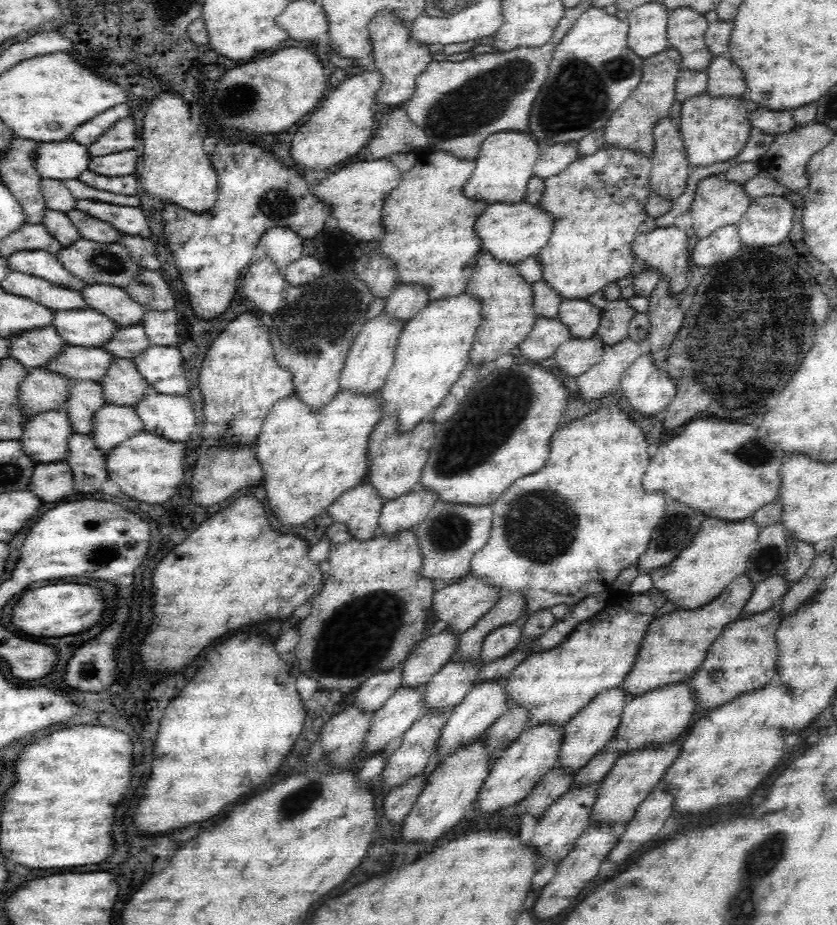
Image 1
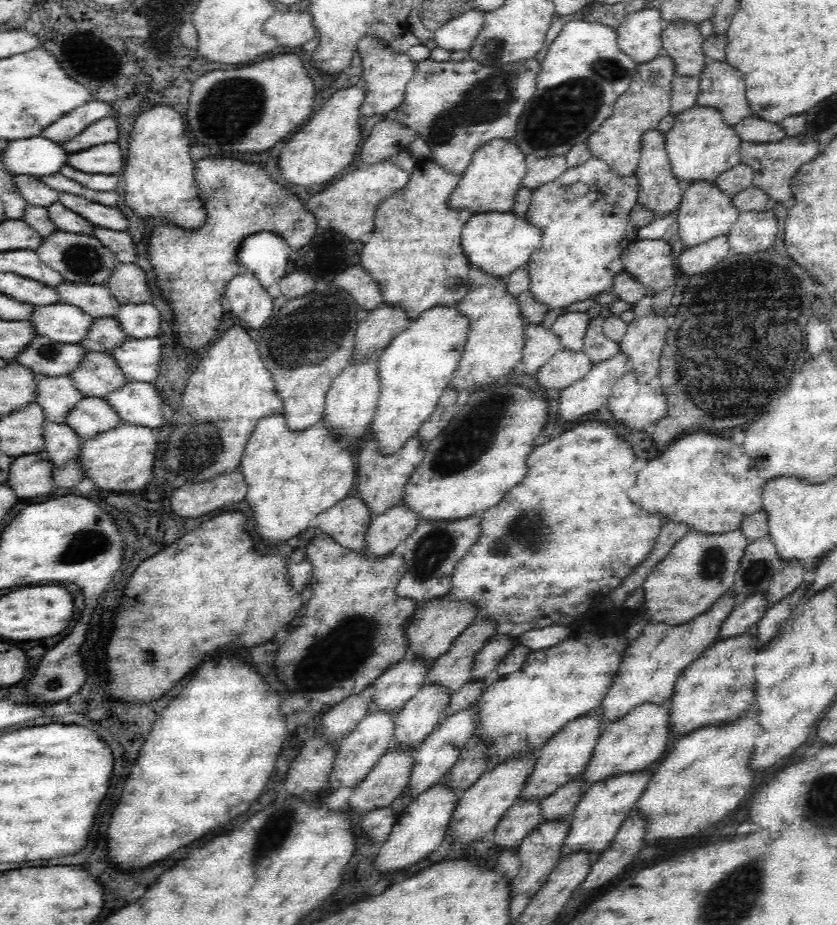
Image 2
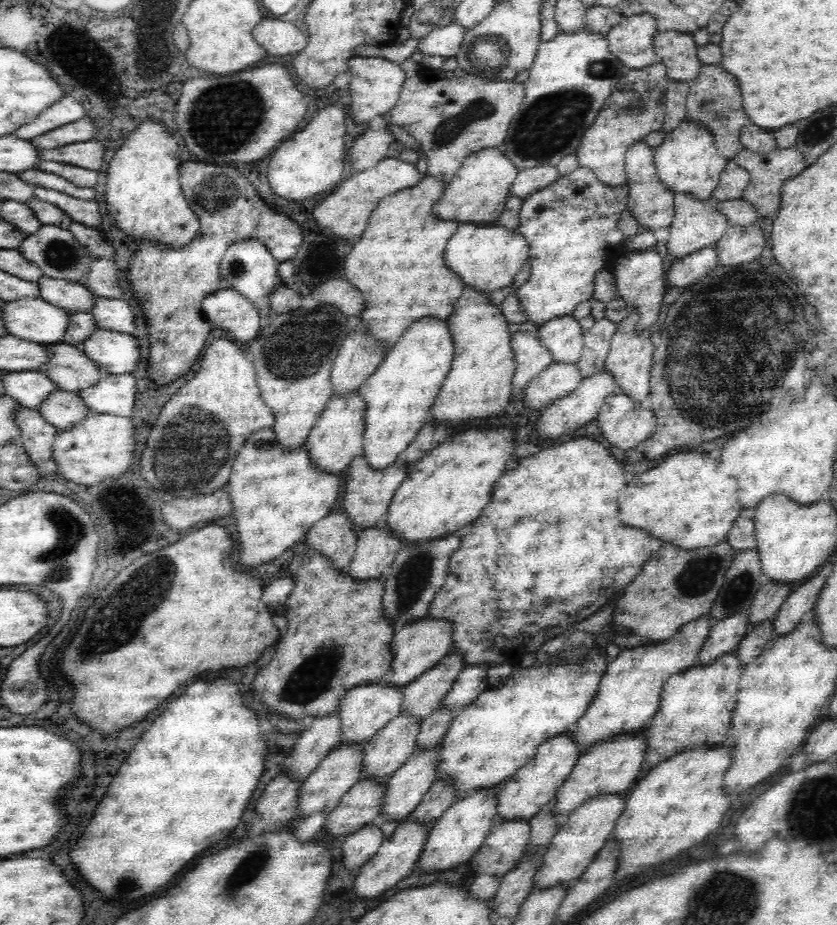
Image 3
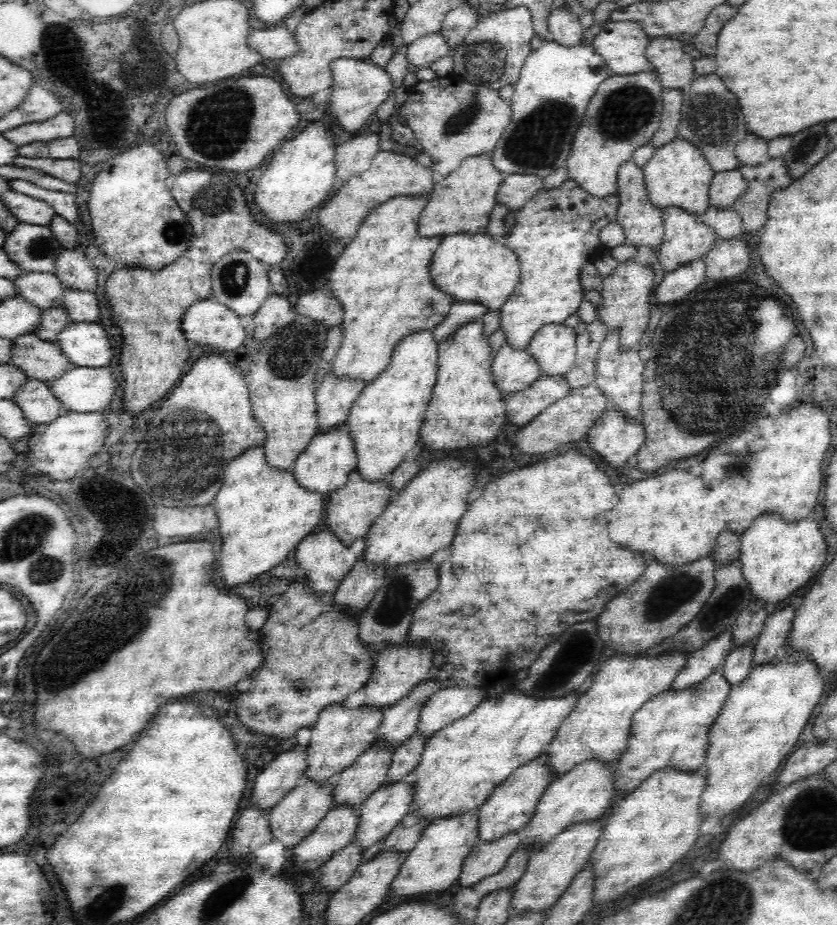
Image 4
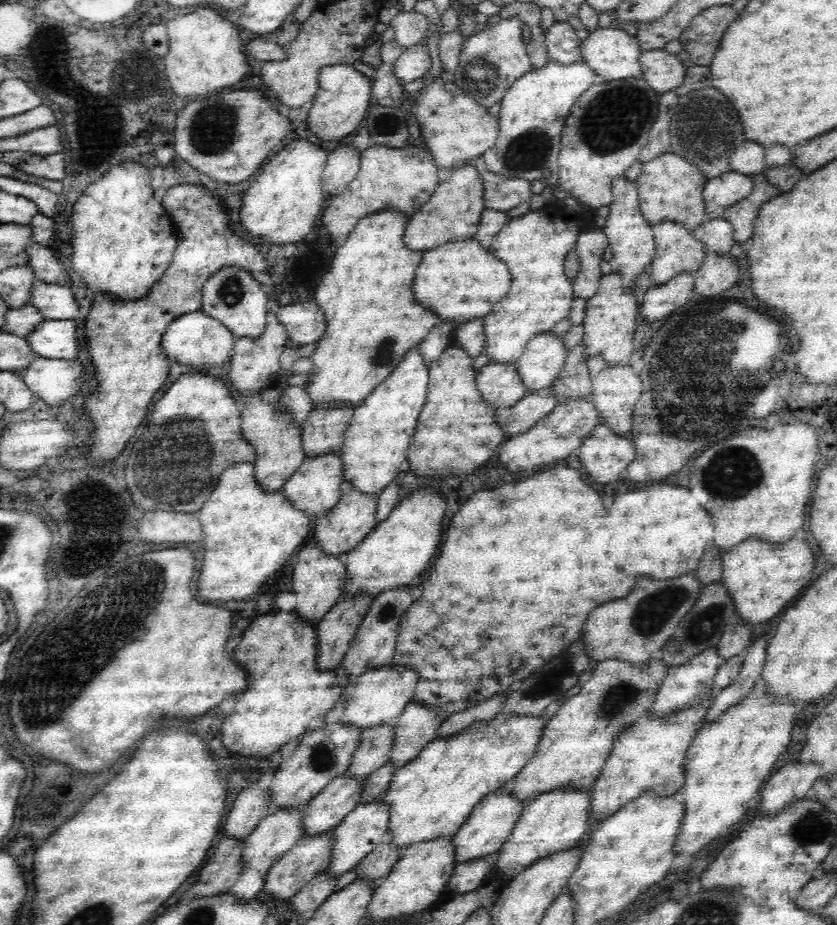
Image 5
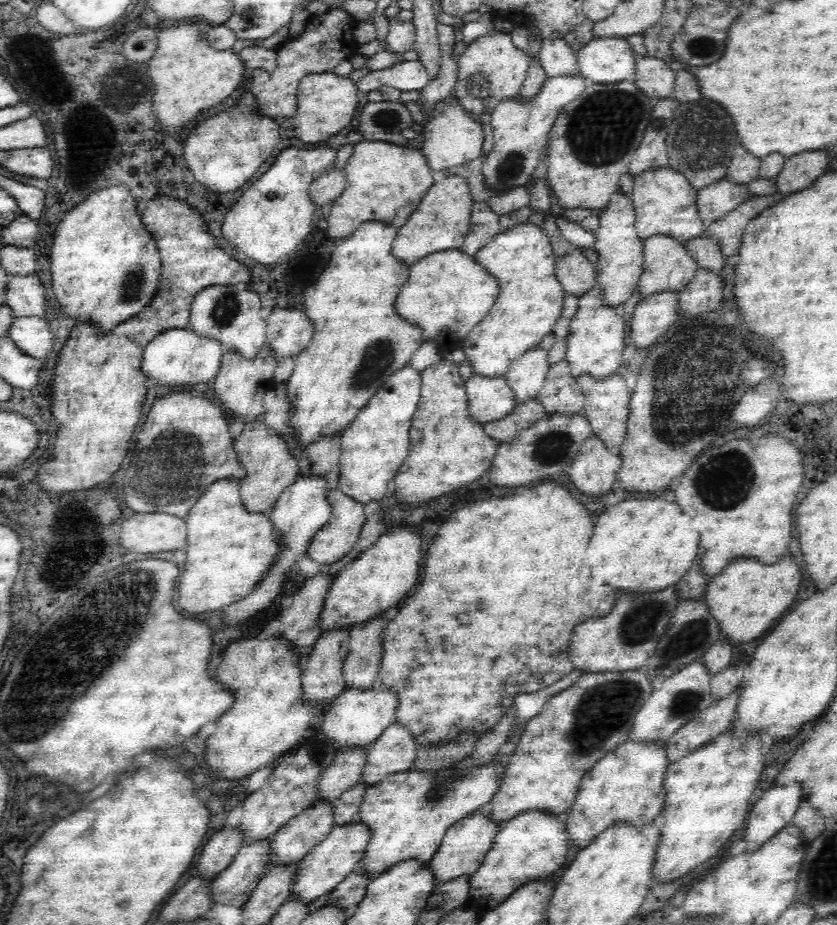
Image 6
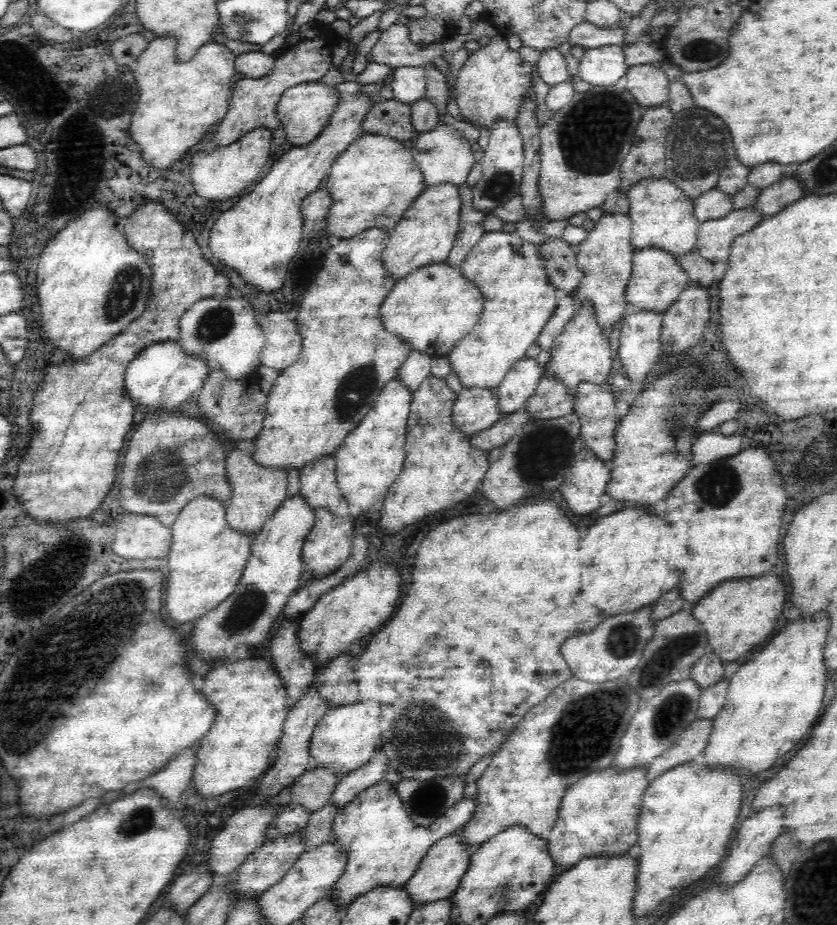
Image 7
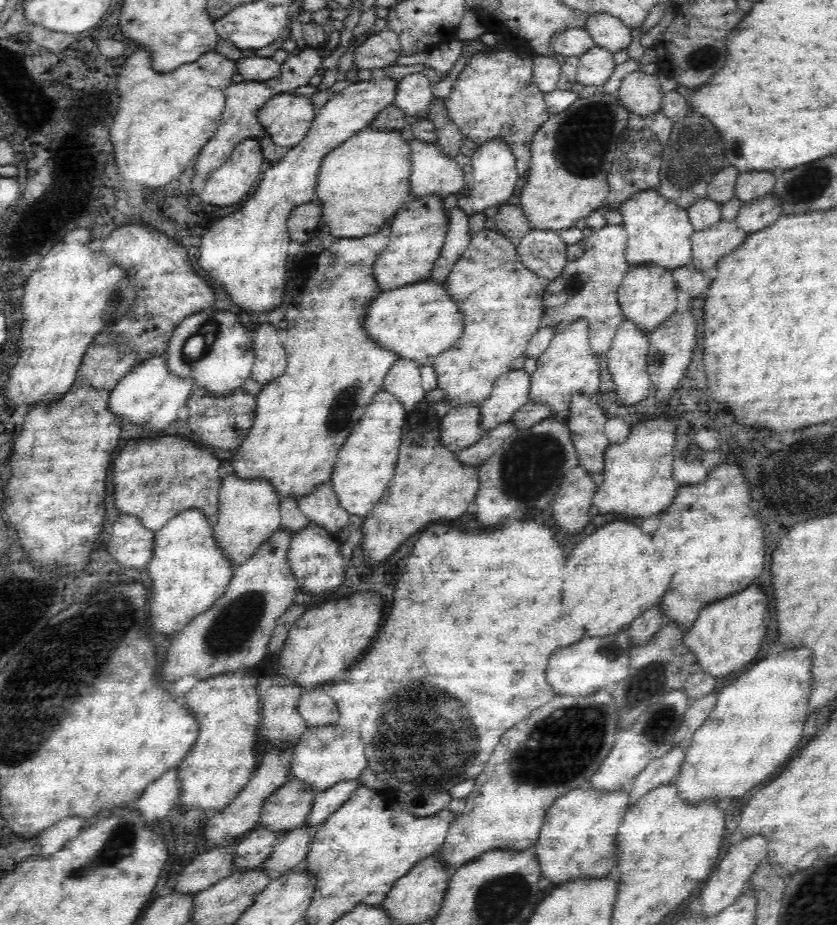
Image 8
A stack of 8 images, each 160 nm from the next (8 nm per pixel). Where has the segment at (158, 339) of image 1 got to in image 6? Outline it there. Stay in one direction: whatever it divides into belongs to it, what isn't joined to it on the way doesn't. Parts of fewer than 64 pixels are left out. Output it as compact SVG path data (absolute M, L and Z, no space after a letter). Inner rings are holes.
M12 275L7 282L5 305L12 309L16 317L44 317L48 310L48 295L39 276Z

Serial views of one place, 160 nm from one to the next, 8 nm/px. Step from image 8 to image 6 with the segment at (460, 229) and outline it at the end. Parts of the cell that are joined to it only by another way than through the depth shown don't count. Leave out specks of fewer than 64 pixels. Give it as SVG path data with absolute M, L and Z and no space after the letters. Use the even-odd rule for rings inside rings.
M475 202L472 209L472 226L464 244L459 248L468 256L475 256L485 244L501 230L500 215L493 212L488 203Z

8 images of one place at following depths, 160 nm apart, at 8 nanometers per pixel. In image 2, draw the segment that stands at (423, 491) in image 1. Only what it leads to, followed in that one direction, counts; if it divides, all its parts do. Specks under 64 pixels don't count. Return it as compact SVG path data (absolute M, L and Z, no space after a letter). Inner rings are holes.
M400 503L399 505L388 508L384 514L374 515L370 526L367 528L364 542L364 553L372 557L384 557L390 555L394 548L402 547L403 542L410 536L410 533L416 528L420 516L409 506Z

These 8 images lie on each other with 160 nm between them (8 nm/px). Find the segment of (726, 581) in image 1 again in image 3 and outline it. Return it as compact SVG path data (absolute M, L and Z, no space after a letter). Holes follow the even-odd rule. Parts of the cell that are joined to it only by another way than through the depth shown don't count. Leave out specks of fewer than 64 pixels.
M727 539L692 550L666 544L627 585L614 608L614 622L618 626L628 626L636 636L654 642L674 636L684 624L710 612L737 553Z

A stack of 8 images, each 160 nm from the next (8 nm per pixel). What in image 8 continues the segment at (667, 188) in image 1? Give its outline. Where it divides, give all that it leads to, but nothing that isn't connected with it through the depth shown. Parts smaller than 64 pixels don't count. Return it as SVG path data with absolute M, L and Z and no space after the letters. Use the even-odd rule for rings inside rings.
M606 224L594 229L586 238L567 248L567 263L561 275L556 277L542 292L543 312L541 326L566 326L578 319L586 319L589 341L593 354L610 350L615 332L624 316L619 306L618 289L629 271L625 257L627 232L621 225Z

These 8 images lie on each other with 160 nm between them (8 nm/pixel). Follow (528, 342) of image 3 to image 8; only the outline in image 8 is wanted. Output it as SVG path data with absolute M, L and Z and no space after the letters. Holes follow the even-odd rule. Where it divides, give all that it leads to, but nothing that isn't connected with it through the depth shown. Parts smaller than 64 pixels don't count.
M480 402L452 408L441 418L439 424L441 443L452 452L472 446L486 434L486 430L479 424L480 421Z

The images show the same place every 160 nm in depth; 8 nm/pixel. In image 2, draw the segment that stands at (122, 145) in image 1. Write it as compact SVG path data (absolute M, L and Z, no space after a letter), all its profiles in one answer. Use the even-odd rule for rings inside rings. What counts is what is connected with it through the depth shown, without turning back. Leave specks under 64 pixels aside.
M108 116L96 124L92 124L90 128L86 128L82 134L74 137L74 140L69 140L61 143L66 151L70 154L84 152L92 146L98 146L108 143L118 143L118 124L114 116ZM84 148L84 150L78 150Z

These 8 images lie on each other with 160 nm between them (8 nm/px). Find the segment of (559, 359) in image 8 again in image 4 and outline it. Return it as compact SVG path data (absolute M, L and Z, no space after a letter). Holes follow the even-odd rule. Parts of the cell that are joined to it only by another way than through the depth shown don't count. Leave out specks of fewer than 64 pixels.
M632 259L619 262L611 274L603 278L602 304L596 310L597 316L609 328L609 334L614 330L621 332L619 334L621 350L636 347L645 335L647 324L650 322L650 296L656 289L653 286L658 278L658 270L650 261L642 265Z

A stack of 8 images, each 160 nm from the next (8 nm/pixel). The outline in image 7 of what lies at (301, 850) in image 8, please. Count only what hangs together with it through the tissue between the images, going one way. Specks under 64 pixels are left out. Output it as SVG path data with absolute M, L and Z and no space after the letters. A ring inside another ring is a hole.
M330 802L310 815L310 820L303 829L306 850L308 847L317 847L331 840L330 835L333 829L331 826L340 809L339 806L335 806L333 802Z

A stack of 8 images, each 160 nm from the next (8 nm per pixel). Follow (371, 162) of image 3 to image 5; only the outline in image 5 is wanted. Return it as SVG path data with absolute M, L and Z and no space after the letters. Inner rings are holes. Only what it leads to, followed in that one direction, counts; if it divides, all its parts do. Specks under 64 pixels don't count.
M335 144L329 152L322 175L322 192L324 195L336 196L346 190L350 180L358 174L362 152L353 144Z

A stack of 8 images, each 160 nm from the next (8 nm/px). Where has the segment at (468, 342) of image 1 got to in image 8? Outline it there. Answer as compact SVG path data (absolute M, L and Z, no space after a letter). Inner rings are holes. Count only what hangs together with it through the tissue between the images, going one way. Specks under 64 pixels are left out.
M382 390L373 396L362 420L354 426L352 434L342 446L332 472L331 486L336 490L339 506L348 514L366 516L366 512L370 512L375 504L378 504L388 488L396 470L398 448L400 448L398 444L402 438L402 426L406 415L402 403L394 394Z

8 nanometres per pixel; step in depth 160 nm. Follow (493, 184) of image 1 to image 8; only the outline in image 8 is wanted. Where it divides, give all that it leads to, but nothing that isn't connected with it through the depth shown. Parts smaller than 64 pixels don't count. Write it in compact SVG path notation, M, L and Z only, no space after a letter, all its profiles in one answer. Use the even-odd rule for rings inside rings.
M434 194L418 196L408 200L398 210L391 222L389 243L377 256L373 266L375 282L382 291L406 287L431 276L450 224L450 216L443 208L444 198Z

